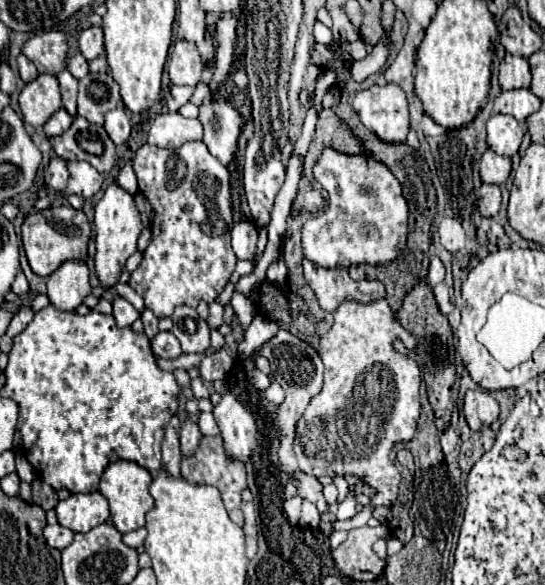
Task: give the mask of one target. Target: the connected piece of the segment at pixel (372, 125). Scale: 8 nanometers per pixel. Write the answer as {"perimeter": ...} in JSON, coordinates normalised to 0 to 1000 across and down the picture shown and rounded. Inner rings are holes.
{"perimeter":[[[705,142],[705,145],[683,145],[668,156],[661,156],[650,166],[650,190],[661,197],[661,207],[683,224],[690,227],[697,238],[712,241],[712,244],[738,244],[745,241],[749,221],[752,221],[752,207],[749,207],[749,169],[745,159],[738,156],[734,145],[727,142]]]}

